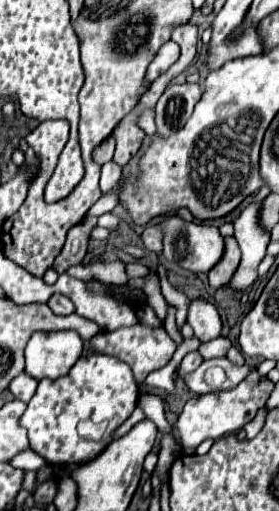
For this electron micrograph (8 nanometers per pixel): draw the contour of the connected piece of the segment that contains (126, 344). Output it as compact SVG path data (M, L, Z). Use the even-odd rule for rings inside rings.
M135 324L129 328L119 328L113 332L101 332L89 344L93 346L95 352L115 356L115 358L123 360L125 364L129 364L135 374L137 384L143 384L149 372L163 368L175 352L175 342L169 338L169 334L163 328L149 328L149 326L141 326L141 324Z

